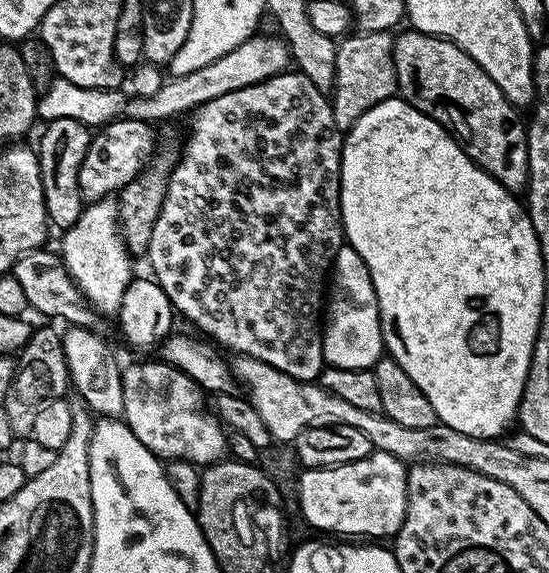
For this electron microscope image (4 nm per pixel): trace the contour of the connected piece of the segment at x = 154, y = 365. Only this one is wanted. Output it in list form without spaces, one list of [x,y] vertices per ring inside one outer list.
[[[156,360],[157,362],[133,362],[128,367],[127,365],[121,371],[122,378],[122,390],[123,390],[123,421],[126,426],[131,428],[131,432],[141,441],[143,445],[149,449],[152,454],[157,455],[162,460],[172,460],[178,458],[179,460],[187,460],[188,462],[194,462],[199,468],[204,468],[213,465],[214,462],[222,461],[226,457],[226,431],[223,429],[220,421],[207,409],[207,398],[203,393],[200,386],[196,382],[191,381],[182,370],[177,370],[174,366],[170,366],[168,362],[164,360]]]

